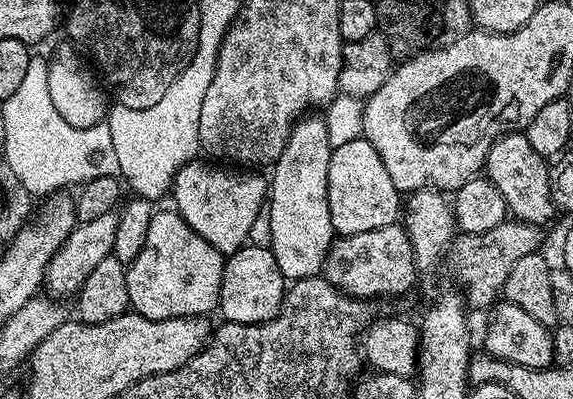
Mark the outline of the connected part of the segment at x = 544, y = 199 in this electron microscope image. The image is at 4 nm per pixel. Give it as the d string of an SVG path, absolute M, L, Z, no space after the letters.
M514 131L505 134L491 147L485 160L484 176L503 195L506 210L516 220L526 221L532 225L548 226L547 223L555 214L555 206L551 199L549 186L550 162L540 157L527 143L524 132Z

